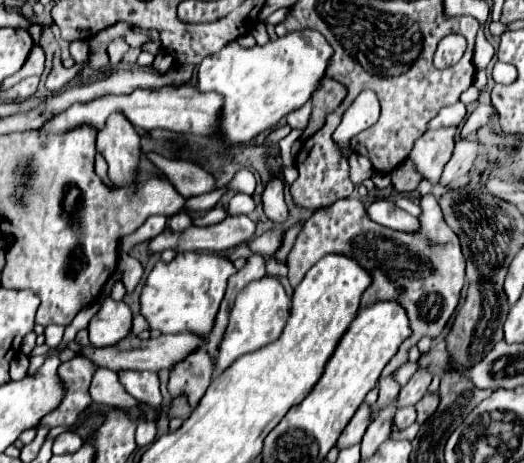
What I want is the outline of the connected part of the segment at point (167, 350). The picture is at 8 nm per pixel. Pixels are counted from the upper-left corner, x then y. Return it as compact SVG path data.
M137 315L135 321L133 321L133 337L127 337L125 341L119 341L117 345L111 345L111 347L85 347L81 353L85 353L87 357L93 357L95 365L99 367L107 367L111 371L125 371L125 369L131 369L131 371L161 371L161 369L169 369L173 367L175 363L183 361L189 353L193 353L195 349L201 347L203 343L203 337L195 335L195 333L175 333L175 335L161 335L157 339L147 339L147 341L141 341L137 339L135 335L139 335L141 331L149 331L149 323L145 323L145 317L143 315Z

